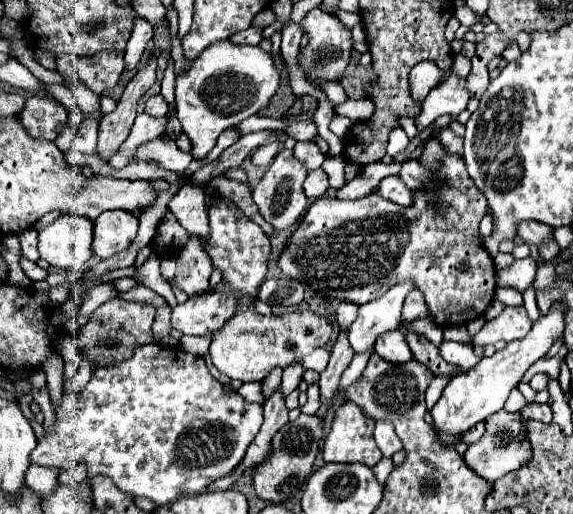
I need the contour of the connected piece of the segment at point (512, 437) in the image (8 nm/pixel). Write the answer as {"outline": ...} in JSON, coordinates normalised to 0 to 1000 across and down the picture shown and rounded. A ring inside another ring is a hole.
{"outline":[[[880,796],[862,804],[859,811],[852,811],[848,819],[848,842],[838,858],[824,862],[813,881],[810,881],[810,897],[813,905],[838,928],[845,928],[848,936],[862,940],[866,932],[880,928],[883,920],[904,912],[908,905],[914,905],[925,893],[925,870],[921,870],[921,854],[918,854],[918,835],[914,835],[914,819],[908,815],[904,804],[883,804]]]}

